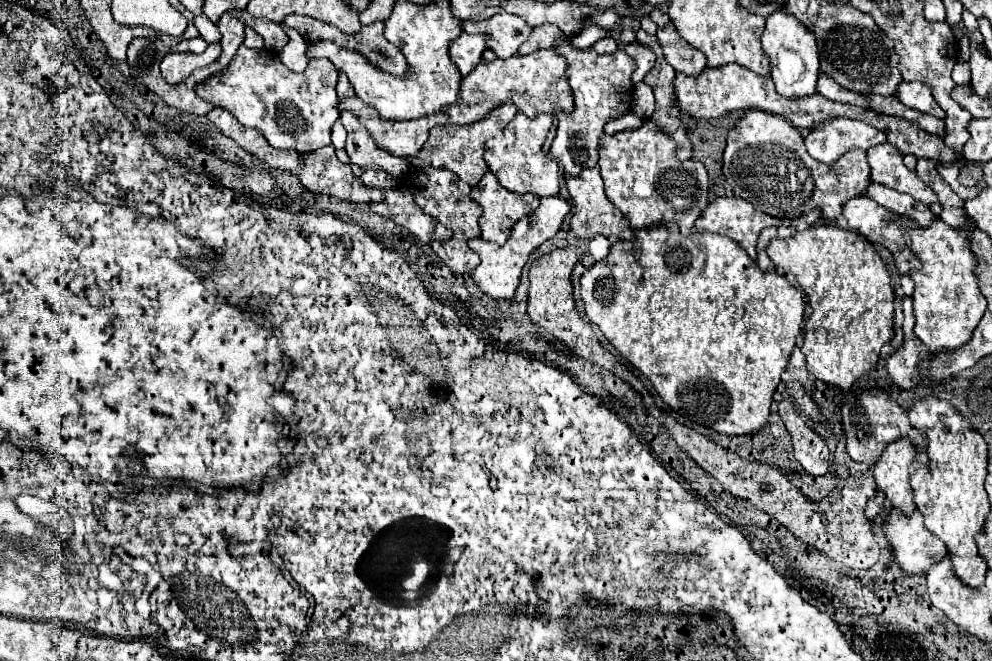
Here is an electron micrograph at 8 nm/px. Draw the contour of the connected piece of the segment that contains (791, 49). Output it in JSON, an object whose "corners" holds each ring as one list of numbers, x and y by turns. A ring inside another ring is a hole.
{"corners":[[777,10,766,19,763,36,761,36,763,52,769,58,771,78,775,82,777,94,785,98,805,98,817,92,819,80,819,56,817,56,817,42,811,30,801,26,793,16,787,16,785,10]]}

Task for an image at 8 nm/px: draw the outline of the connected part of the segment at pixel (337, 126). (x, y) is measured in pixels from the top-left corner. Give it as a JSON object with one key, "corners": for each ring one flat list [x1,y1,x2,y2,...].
{"corners":[[337,120,332,128,332,134,331,134,332,144,337,150,344,149,346,138,347,138,347,132,345,128,342,126,342,124,339,122,339,120]]}

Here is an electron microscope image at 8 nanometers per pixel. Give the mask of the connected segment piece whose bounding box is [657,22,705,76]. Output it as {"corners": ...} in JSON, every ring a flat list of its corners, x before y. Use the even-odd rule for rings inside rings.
{"corners":[[669,22,669,26,663,26,657,30,657,40,663,48,663,56,665,56,667,64,671,64,675,68,675,72,683,72,687,76,697,76,703,72,705,56,681,38,681,34,673,26,673,22]]}

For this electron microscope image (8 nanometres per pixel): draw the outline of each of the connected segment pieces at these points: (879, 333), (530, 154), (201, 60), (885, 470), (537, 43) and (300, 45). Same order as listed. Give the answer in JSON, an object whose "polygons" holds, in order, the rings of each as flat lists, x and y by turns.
{"polygons":[[[817,226,815,230,799,232,791,238,773,238,767,246,767,254,775,268,783,274,793,274,803,292,809,298,811,316,805,324,805,338,801,352,807,360,807,370,821,382,831,384,843,392,849,392,853,382,873,370,879,360,881,348,893,334,893,288,885,262,875,252,873,244,861,240,857,234,837,226]],[[517,114,505,130,487,140,485,144,485,162,489,170,497,176,499,184,515,194,537,194,537,196,555,196,559,192,559,166,553,158,543,154,543,142,547,138,547,132,551,128,553,116,541,114,535,120,527,118,525,114]],[[211,43,202,54,192,52,169,52,161,62,161,74,169,84,179,84,189,78,197,68,209,66,221,54,220,43]],[[897,440,887,446,885,454,879,458,877,466,873,468,877,488,881,488,891,502,893,508,901,510,903,514,913,514,913,492,909,486,911,466,921,464,929,466,925,452,917,452,909,440]],[[543,24,543,26,539,26,539,28,533,30,533,34,529,36,527,42,521,44,519,54,531,54,531,52,541,50,541,48,553,48,555,40,561,38,561,36,565,36,565,34,563,34,557,26,553,26,553,24]],[[285,22,281,24,281,28,285,30,285,34,289,36,289,42,287,46,279,52,279,56,283,58,281,62,287,62,287,66,295,72,303,72,305,70,305,64,307,64,307,50,309,50,309,44,297,30,285,26]]]}

